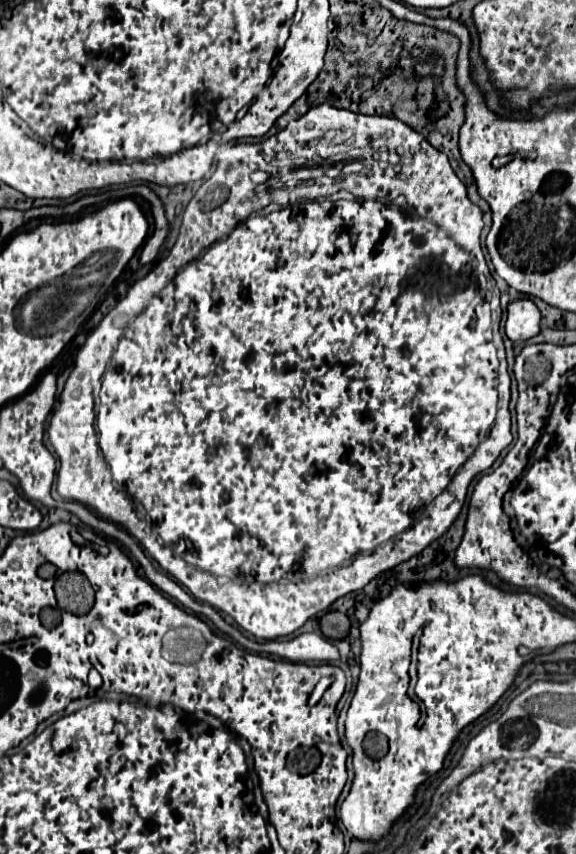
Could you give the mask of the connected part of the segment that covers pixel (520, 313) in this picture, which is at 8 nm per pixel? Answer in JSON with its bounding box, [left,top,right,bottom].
[506,299,540,343]

